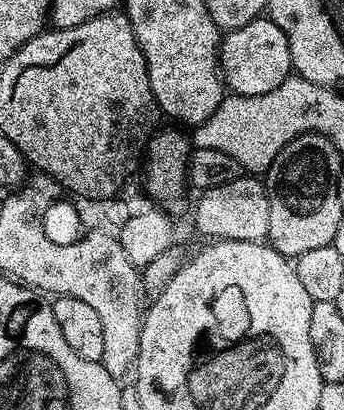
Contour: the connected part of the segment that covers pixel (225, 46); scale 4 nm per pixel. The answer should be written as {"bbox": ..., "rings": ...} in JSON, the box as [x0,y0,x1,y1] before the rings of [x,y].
{"bbox":[220,17,293,97],"rings":[[[267,17],[250,21],[250,25],[242,25],[242,29],[223,32],[220,40],[220,73],[225,88],[234,95],[258,97],[262,93],[270,93],[270,89],[278,89],[278,85],[293,74],[286,33],[282,33],[282,29],[278,29],[278,25]]]}

